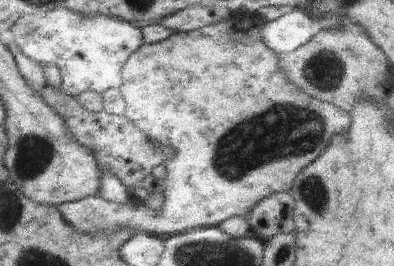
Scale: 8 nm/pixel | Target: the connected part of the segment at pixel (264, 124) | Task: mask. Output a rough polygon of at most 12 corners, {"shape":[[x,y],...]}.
{"shape":[[260,26],[174,31],[122,67],[174,150],[159,211],[86,197],[82,234],[165,238],[288,190],[351,116]]}

